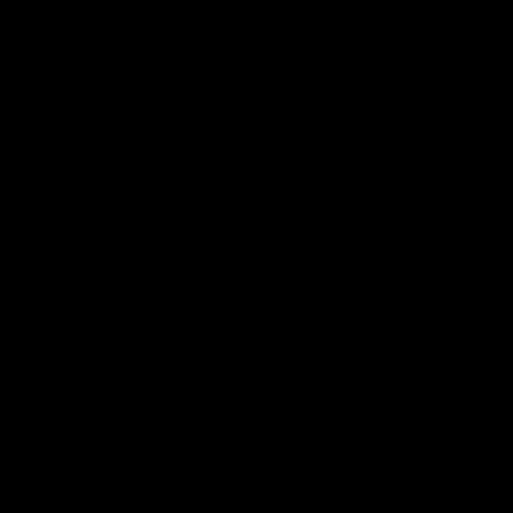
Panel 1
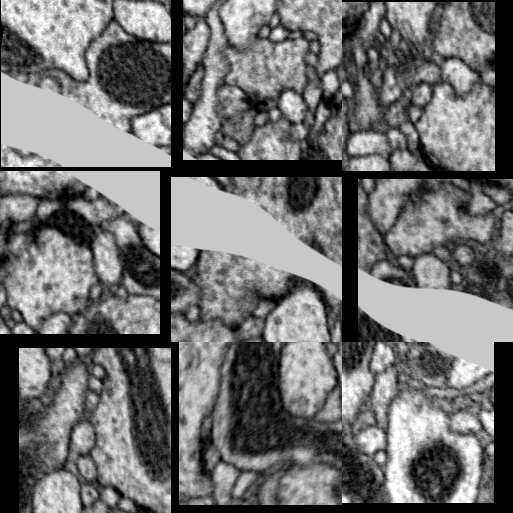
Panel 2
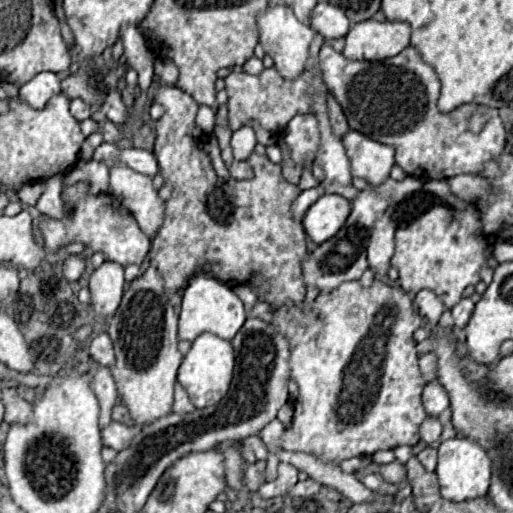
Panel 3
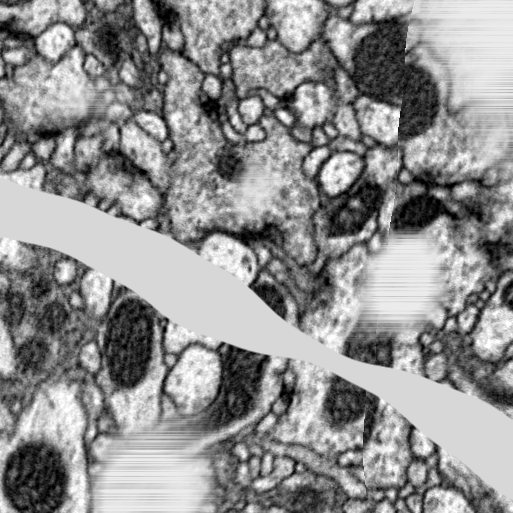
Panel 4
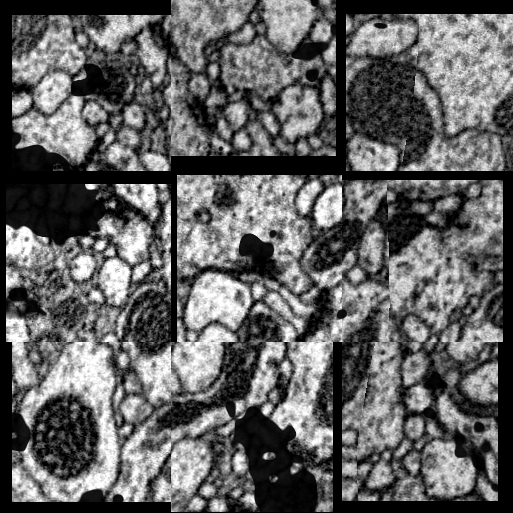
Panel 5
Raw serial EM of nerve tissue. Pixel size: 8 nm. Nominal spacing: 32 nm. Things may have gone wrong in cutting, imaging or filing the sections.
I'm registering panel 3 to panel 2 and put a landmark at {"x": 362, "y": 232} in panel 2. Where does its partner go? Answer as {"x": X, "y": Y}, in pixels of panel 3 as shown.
{"x": 172, "y": 239}

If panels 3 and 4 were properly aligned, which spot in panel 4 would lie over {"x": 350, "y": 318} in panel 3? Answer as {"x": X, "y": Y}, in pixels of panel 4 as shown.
{"x": 357, "y": 285}

